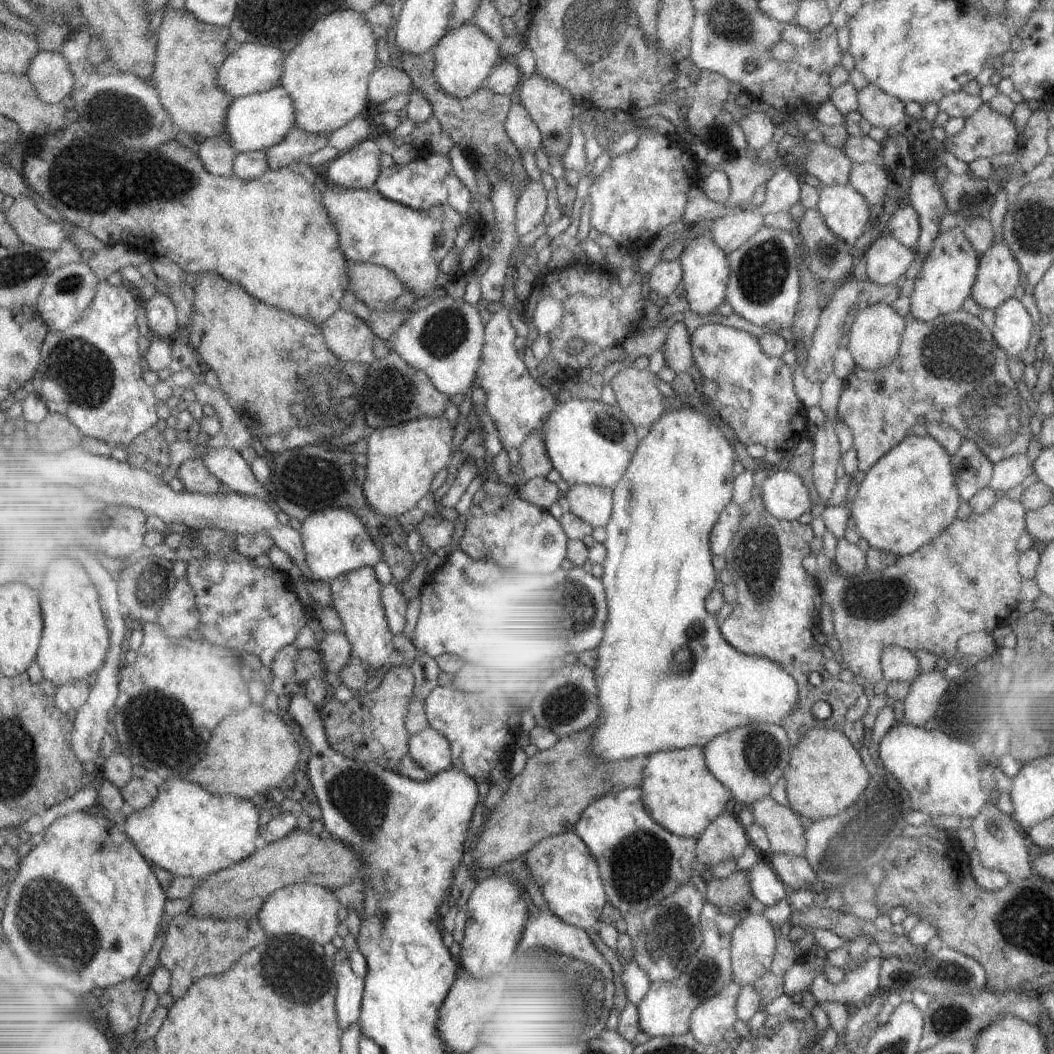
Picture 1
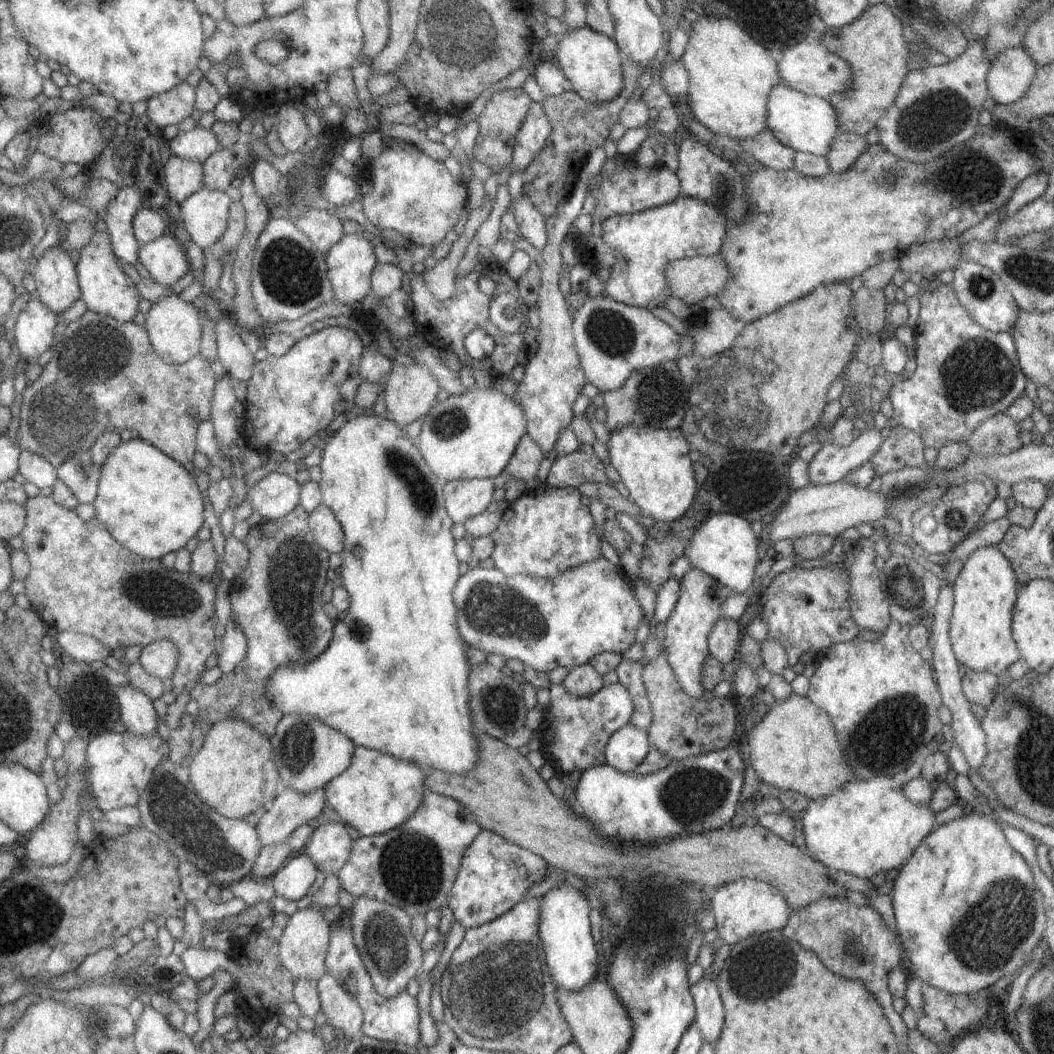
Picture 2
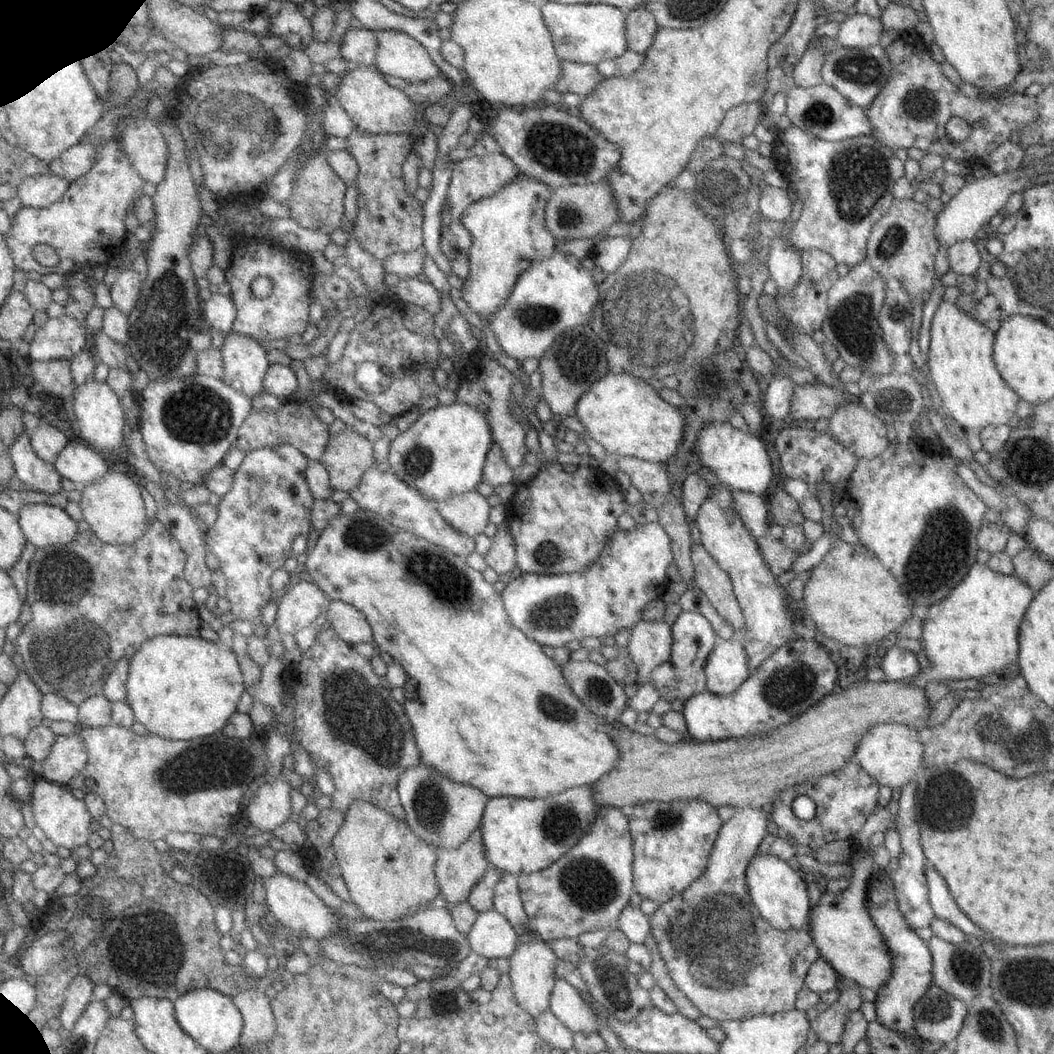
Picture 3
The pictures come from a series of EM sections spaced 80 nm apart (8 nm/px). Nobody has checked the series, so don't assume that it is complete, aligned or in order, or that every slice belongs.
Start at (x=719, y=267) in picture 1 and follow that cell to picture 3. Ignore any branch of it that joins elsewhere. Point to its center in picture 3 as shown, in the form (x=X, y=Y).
(x=245, y=362)

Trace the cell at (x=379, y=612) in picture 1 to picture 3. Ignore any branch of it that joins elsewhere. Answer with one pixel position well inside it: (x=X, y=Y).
(x=769, y=625)

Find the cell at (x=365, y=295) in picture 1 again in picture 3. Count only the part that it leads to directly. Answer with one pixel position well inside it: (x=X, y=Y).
(x=575, y=212)

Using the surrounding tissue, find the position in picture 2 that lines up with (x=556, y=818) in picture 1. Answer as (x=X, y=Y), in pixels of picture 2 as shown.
(x=497, y=818)

